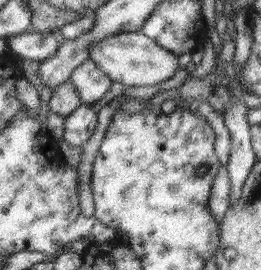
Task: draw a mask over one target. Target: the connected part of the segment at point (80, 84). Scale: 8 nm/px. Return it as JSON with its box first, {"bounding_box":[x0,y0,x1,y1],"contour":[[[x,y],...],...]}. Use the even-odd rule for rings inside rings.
{"bounding_box":[68,58,113,106],"contour":[[[90,58],[72,72],[68,82],[78,91],[80,100],[91,106],[100,100],[113,84]]]}

